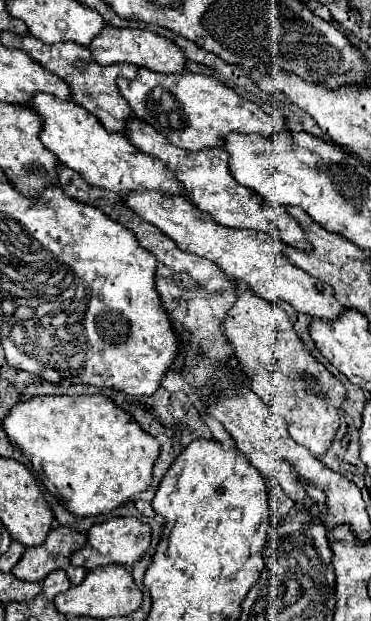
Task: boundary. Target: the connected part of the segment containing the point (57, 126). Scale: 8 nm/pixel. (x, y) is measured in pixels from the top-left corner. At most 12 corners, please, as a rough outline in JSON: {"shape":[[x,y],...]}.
{"shape":[[37,94],[41,142],[89,184],[181,184],[75,102]]}

